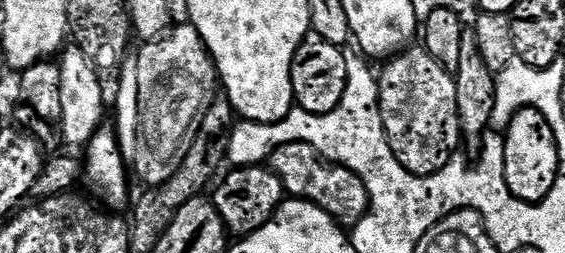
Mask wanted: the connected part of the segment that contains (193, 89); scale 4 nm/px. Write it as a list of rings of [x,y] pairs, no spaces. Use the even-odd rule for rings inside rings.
[[[189,22],[176,23],[174,27],[168,31],[167,35],[159,37],[158,40],[152,40],[142,45],[143,49],[137,52],[139,61],[137,62],[137,98],[139,99],[139,125],[137,126],[137,154],[134,159],[134,169],[141,179],[144,180],[144,185],[158,186],[169,182],[175,174],[181,170],[181,166],[185,162],[185,158],[189,154],[189,149],[193,146],[193,138],[197,138],[197,130],[201,130],[201,122],[205,118],[208,106],[211,105],[212,100],[216,99],[217,93],[220,91],[221,81],[219,74],[215,70],[215,62],[211,58],[210,52],[207,51],[207,43],[201,38],[201,34]]]

